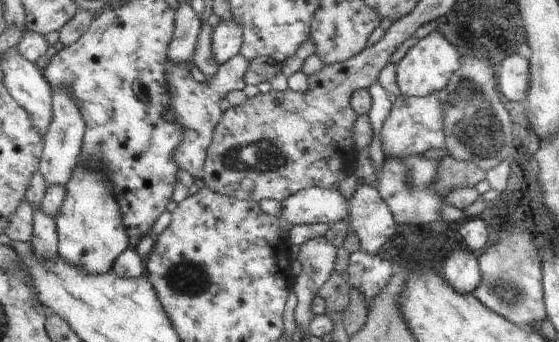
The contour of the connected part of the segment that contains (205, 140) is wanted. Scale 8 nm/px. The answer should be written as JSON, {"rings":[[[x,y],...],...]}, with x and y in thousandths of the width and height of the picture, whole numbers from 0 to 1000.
{"rings":[[[435,158],[408,173],[392,190],[390,211],[370,240],[352,240],[342,219],[345,178],[336,187],[318,187],[302,175],[299,184],[299,231],[308,316],[301,319],[301,348],[329,368],[329,412],[313,444],[308,465],[324,494],[335,500],[345,520],[365,518],[367,474],[372,465],[372,436],[386,398],[390,365],[403,342],[395,319],[395,292],[417,263],[438,260],[438,219],[447,205],[447,178]]]}

